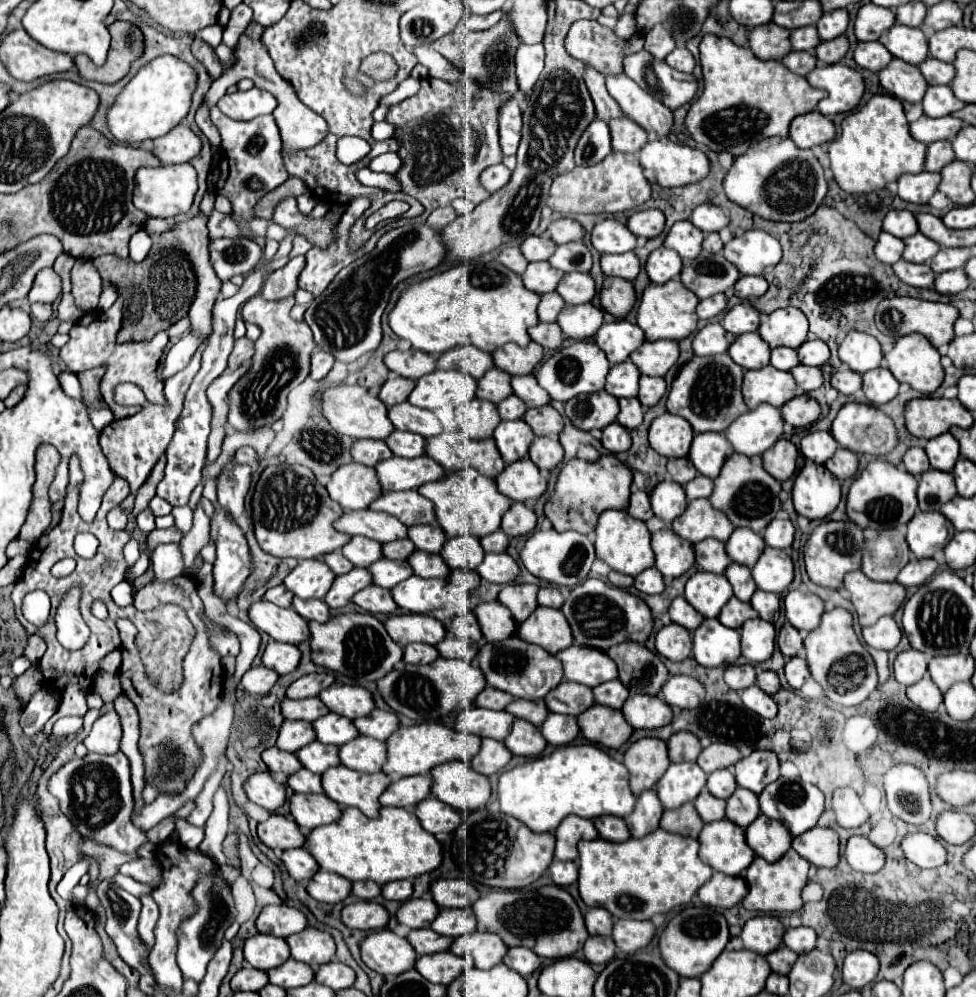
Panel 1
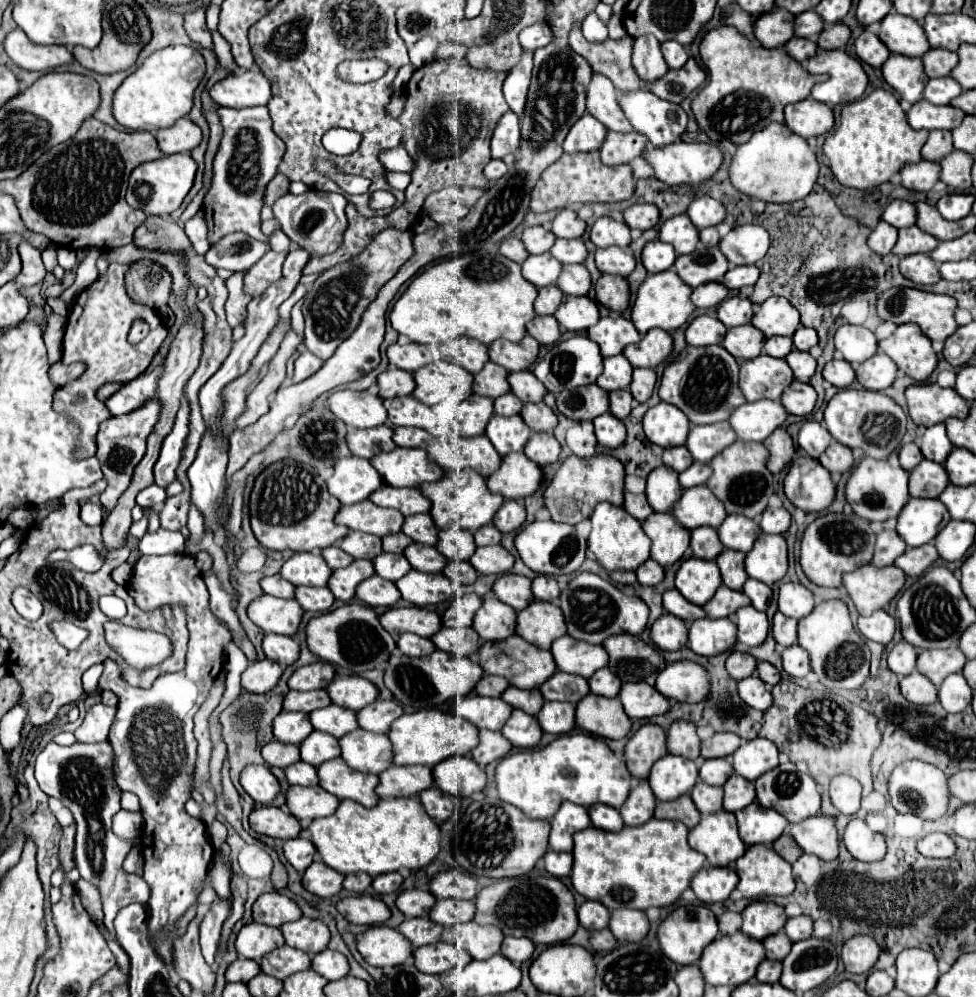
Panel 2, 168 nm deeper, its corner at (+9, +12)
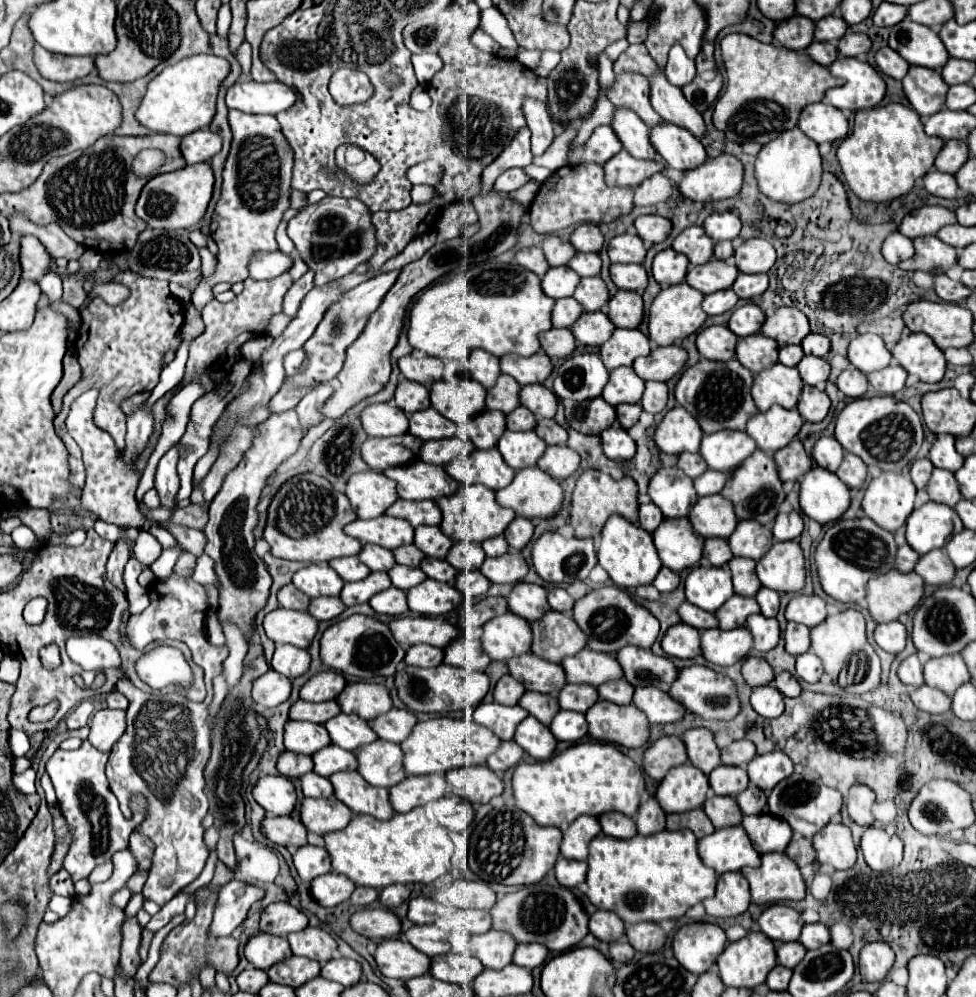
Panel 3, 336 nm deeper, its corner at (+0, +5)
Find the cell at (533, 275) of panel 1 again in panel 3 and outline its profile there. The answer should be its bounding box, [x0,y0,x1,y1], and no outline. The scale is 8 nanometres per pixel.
[541,267,579,299]

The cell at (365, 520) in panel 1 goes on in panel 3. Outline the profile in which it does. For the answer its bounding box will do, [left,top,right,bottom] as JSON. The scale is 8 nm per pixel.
[345,515,413,549]

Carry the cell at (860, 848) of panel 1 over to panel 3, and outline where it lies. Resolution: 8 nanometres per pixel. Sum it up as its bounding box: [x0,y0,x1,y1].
[859,827,903,871]

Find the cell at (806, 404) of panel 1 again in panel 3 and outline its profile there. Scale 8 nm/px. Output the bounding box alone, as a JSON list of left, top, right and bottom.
[797,385,831,423]

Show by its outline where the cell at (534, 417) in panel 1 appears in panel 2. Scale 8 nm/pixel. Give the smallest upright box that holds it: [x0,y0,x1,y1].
[520,402,558,432]

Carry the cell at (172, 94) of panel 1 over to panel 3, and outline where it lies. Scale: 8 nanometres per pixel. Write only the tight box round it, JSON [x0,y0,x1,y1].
[135,55,229,137]

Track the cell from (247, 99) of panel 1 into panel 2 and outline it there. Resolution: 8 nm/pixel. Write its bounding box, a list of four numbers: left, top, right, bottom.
[210,70,272,108]

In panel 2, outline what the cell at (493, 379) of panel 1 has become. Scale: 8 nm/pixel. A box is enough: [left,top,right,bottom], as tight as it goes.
[474,362,510,398]

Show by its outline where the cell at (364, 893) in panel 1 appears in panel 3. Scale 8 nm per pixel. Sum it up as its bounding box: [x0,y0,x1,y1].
[351,887,379,907]

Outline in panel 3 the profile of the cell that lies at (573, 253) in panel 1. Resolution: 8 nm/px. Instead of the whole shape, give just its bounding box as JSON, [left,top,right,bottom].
[569,253,601,277]

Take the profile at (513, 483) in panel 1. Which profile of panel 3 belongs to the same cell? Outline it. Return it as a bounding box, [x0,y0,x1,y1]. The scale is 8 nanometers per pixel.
[497,467,563,519]

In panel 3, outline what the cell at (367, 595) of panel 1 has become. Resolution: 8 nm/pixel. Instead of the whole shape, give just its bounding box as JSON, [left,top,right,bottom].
[369,587,409,615]

